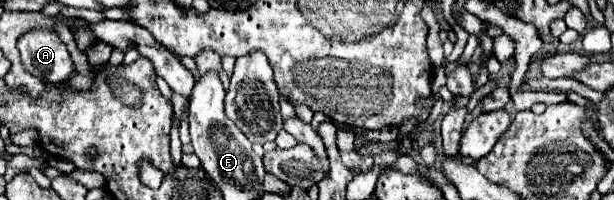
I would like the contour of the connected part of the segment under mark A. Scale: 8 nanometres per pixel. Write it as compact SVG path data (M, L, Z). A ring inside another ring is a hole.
M33 29L17 41L17 49L23 67L45 83L65 83L77 73L67 45L55 31Z

